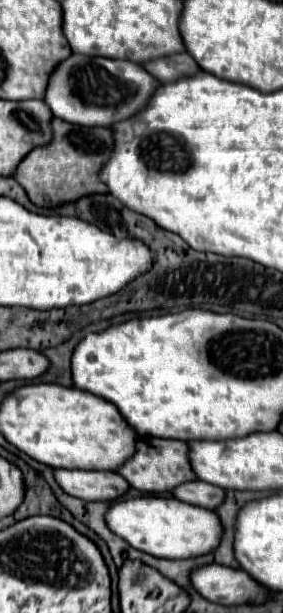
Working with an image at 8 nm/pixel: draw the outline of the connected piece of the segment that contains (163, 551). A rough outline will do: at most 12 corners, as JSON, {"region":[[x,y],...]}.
{"region":[[174,497],[118,501],[108,527],[164,559],[212,553],[220,517]]}

